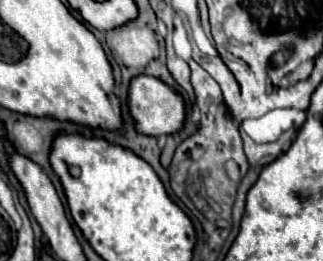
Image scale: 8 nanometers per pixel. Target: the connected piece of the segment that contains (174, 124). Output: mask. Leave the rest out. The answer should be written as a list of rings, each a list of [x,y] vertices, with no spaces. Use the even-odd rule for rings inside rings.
[[[139,75],[131,81],[129,109],[137,121],[137,129],[145,135],[159,137],[159,135],[179,133],[183,129],[183,123],[185,123],[185,101],[183,101],[183,97],[157,77]]]

